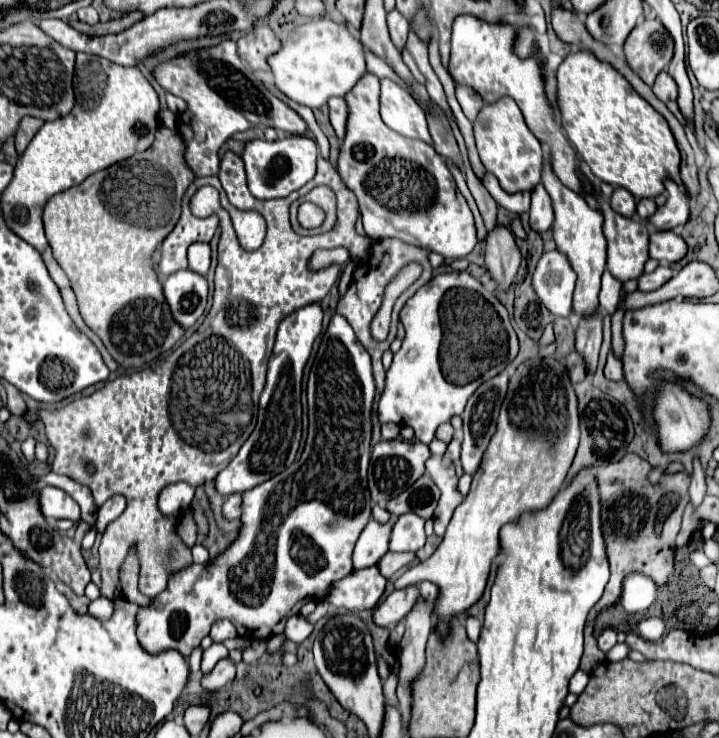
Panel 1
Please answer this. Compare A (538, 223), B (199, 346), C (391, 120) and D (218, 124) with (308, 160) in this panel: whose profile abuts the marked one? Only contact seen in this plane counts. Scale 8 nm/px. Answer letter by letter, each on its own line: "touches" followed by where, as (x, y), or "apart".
A: apart
B: touches (276, 197)
C: apart
D: touches (299, 134)

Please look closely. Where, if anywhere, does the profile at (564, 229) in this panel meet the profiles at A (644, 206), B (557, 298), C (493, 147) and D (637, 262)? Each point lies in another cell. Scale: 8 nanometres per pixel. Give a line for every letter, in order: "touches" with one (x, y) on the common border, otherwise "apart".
A: apart
B: touches (575, 276)
C: touches (541, 166)
D: touches (602, 226)

